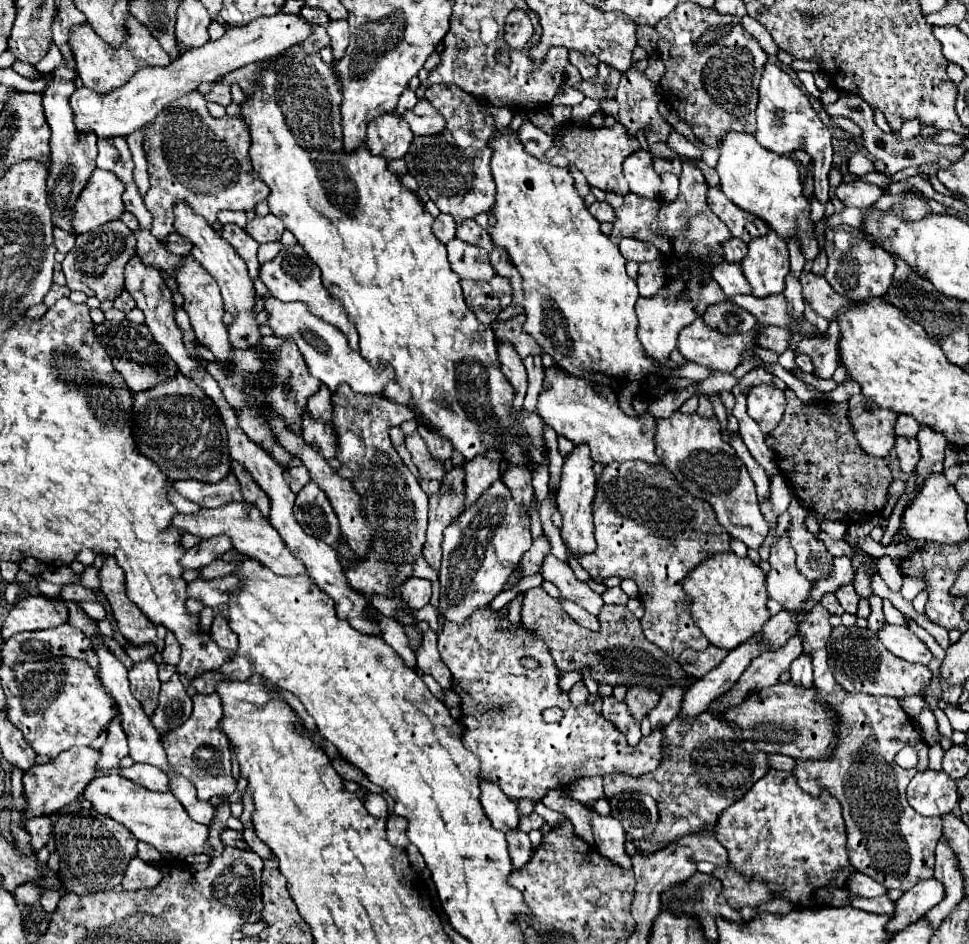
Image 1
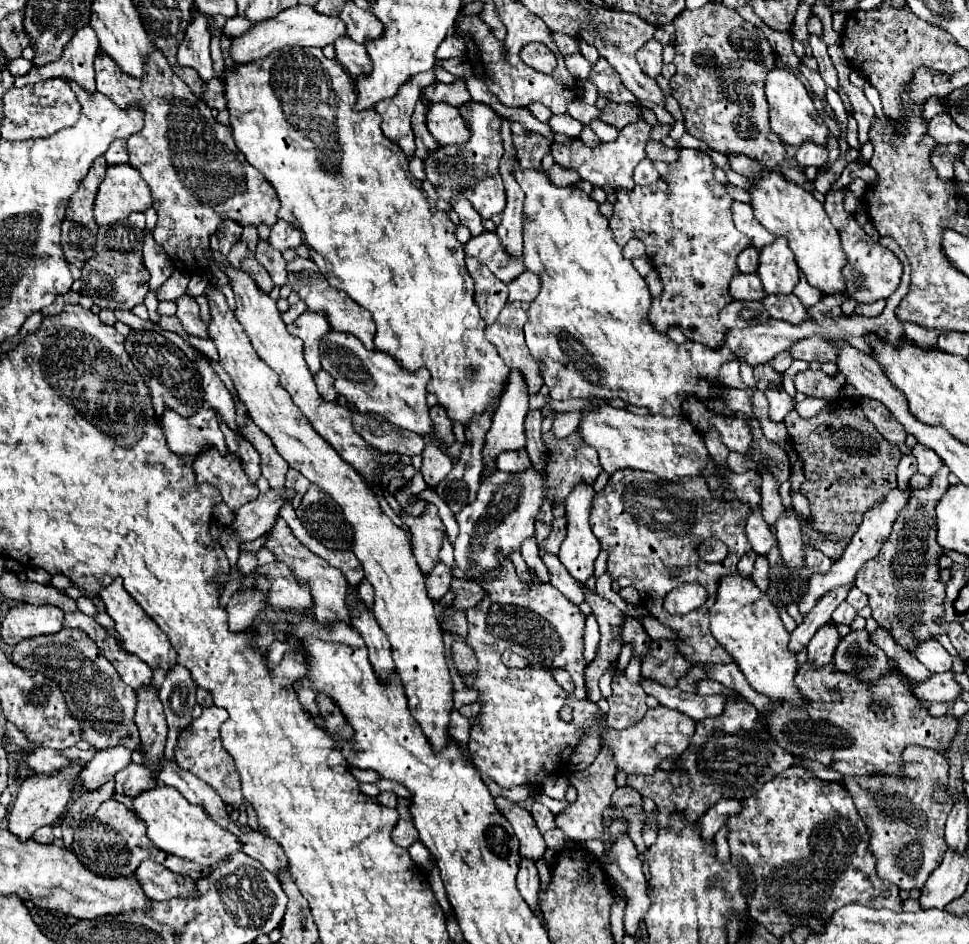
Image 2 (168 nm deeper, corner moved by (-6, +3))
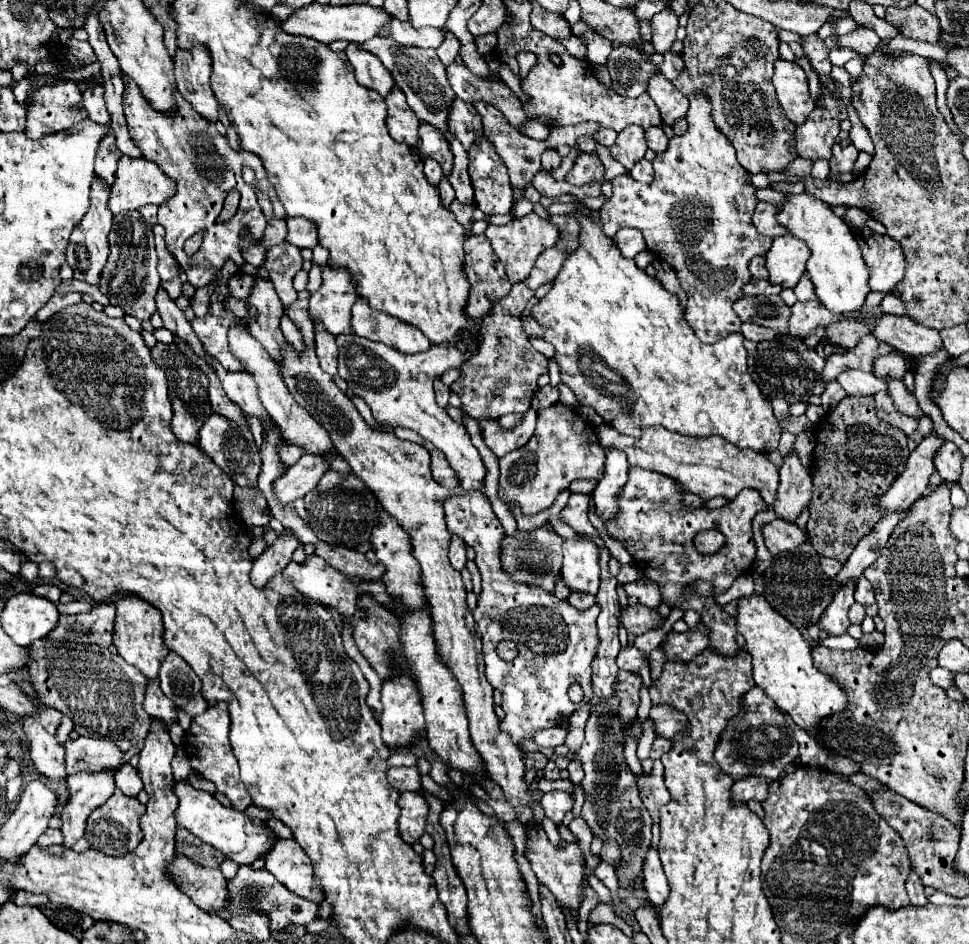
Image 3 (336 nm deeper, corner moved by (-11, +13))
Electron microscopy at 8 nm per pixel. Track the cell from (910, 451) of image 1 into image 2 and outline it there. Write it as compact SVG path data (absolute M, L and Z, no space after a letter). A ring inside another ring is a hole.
M920 443L912 449L912 455L918 459L918 473L922 473L922 475L932 477L942 467L942 459L938 455L934 455L932 449L922 447Z

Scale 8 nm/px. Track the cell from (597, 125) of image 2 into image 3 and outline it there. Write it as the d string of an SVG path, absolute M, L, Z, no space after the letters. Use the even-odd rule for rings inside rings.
M599 129L597 133L595 133L595 139L599 141L599 143L603 143L603 145L607 145L607 147L611 147L613 143L615 143L615 139L617 139L617 131L613 131L613 129Z

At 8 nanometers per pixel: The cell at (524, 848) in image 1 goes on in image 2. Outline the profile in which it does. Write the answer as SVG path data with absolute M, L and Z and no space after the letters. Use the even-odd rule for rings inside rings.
M522 859L520 871L518 871L518 891L522 899L528 903L528 907L534 911L534 915L544 923L542 909L538 905L538 893L540 893L540 881L538 881L538 869L534 863Z

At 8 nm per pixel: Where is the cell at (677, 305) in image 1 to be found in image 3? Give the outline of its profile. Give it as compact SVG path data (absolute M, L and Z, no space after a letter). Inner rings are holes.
M693 95L689 97L691 107L687 111L689 129L681 137L673 137L669 141L669 149L655 157L655 179L651 185L643 185L635 181L629 173L615 177L613 197L601 207L601 223L603 231L609 237L623 227L639 229L647 241L647 249L653 251L661 261L669 263L677 273L681 287L687 293L687 323L697 333L697 337L705 343L715 343L735 331L739 331L741 321L735 317L733 303L741 297L743 285L751 279L747 263L755 255L765 255L771 247L771 237L757 233L751 215L757 205L755 187L749 181L749 173L737 163L735 149L723 133L711 121L711 105L705 97Z

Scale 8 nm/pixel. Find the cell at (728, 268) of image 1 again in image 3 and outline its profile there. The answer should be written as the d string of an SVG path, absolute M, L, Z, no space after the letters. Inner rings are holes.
M751 279L745 287L743 287L743 295L779 295L781 287L779 285L771 285L767 279Z

